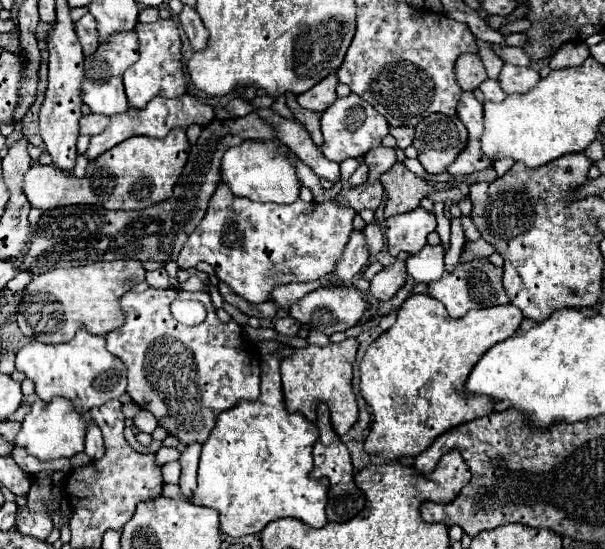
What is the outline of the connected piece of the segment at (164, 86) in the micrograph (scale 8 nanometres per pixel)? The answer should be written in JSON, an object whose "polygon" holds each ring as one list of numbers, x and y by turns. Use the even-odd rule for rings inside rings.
{"polygon":[[158,19,156,23,138,23,136,33,140,37,140,59,124,73,124,87,130,105,136,109,144,109,148,101,156,95,170,99,184,95,188,89,188,79,184,75,182,41,176,23,172,19]]}

